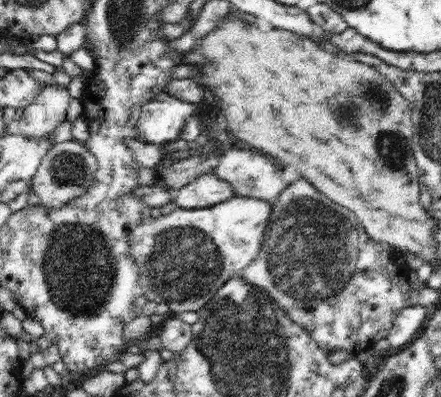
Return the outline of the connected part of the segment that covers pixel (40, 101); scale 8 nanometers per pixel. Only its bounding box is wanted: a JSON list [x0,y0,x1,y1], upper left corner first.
[18,83,70,139]

